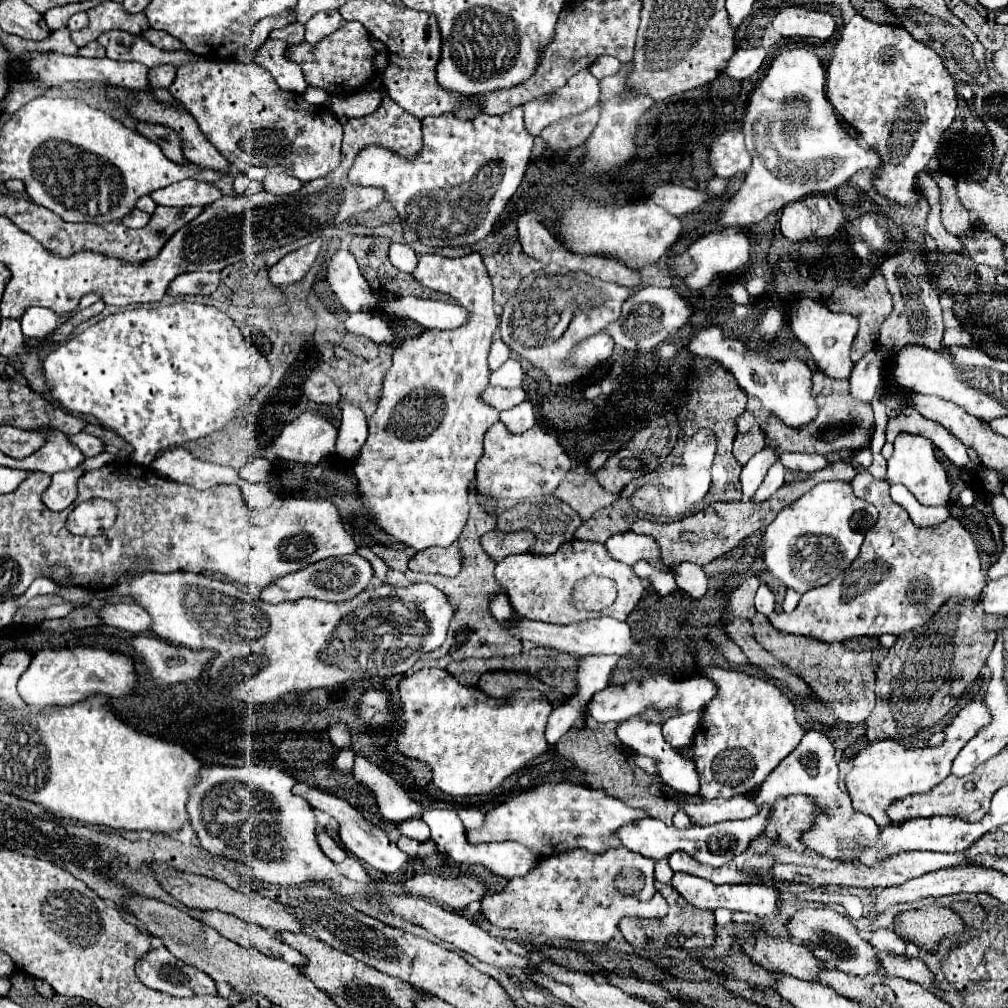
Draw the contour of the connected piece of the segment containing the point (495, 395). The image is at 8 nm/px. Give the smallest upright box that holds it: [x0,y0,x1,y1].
[482,386,526,410]

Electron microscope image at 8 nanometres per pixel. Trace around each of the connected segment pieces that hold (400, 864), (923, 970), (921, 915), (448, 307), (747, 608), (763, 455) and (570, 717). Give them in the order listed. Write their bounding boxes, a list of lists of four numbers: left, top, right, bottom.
[[294,784,412,874],[882,956,938,988],[894,906,964,952],[378,296,470,330],[726,576,760,620],[740,446,778,500],[546,702,580,746]]

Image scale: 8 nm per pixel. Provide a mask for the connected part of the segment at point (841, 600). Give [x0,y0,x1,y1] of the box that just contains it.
[770,472,988,642]

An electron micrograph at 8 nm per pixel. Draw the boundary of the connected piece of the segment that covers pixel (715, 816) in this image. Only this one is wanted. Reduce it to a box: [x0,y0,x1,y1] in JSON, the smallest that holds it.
[682,796,762,826]

